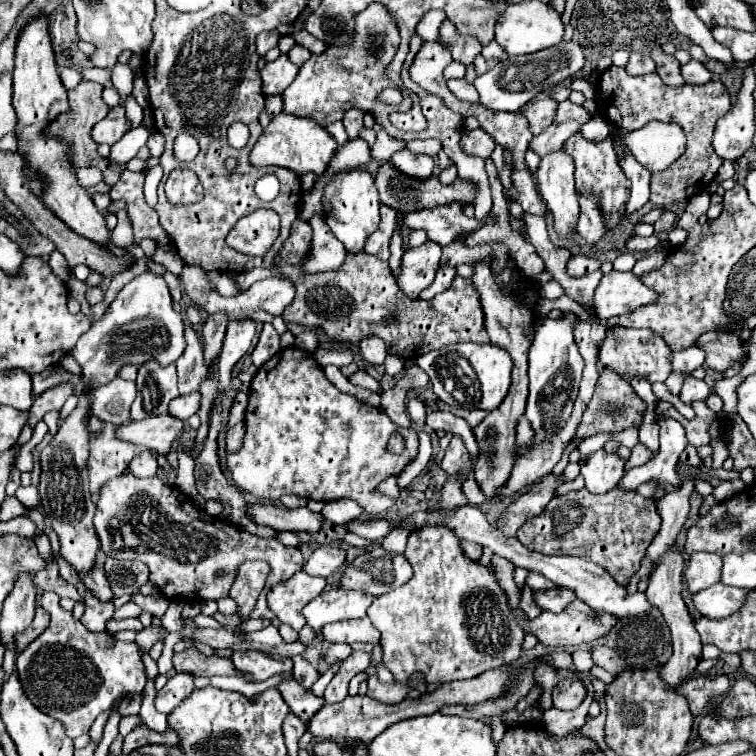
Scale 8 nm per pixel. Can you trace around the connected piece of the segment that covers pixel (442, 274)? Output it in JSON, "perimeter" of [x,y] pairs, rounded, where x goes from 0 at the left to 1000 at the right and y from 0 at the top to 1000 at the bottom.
{"perimeter":[[[583,352],[583,354],[578,357],[575,376],[570,376],[565,386],[557,386],[554,394],[557,394],[557,397],[570,397],[573,389],[581,389],[581,386],[591,384],[591,381],[597,378],[597,373],[599,373],[602,365],[604,365],[604,354],[602,354],[602,352]]]}

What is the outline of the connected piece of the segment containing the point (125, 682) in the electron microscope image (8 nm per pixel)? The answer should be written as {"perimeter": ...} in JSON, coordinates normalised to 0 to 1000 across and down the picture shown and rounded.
{"perimeter":[[[57,783],[54,788],[54,802],[65,810],[67,823],[62,828],[62,833],[44,847],[36,860],[30,860],[22,870],[22,889],[28,897],[28,905],[38,921],[38,926],[60,944],[70,947],[73,952],[78,952],[91,976],[102,976],[107,971],[118,968],[118,960],[123,958],[123,952],[139,942],[147,939],[157,926],[163,926],[168,918],[187,918],[194,902],[192,894],[192,881],[187,876],[184,868],[184,857],[181,852],[168,852],[160,847],[149,847],[144,839],[134,836],[118,836],[107,823],[102,823],[97,817],[94,810],[86,810],[78,802],[78,788],[70,783]]]}

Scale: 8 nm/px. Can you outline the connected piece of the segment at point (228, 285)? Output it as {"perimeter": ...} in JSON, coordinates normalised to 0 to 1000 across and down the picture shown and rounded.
{"perimeter":[[[280,357],[274,360],[276,372],[284,384],[288,385],[294,392],[310,393],[317,388],[317,385],[311,378],[310,370],[299,360],[292,360],[290,357]]]}

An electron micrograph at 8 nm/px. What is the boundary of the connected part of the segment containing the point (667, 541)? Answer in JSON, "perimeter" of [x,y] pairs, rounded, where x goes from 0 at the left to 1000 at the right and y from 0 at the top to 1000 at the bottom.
{"perimeter":[[[906,635],[903,643],[869,661],[869,675],[877,685],[874,701],[864,720],[858,720],[853,735],[861,741],[861,749],[869,749],[869,741],[893,720],[898,701],[903,698],[911,680],[911,656],[917,653],[917,635]]]}

